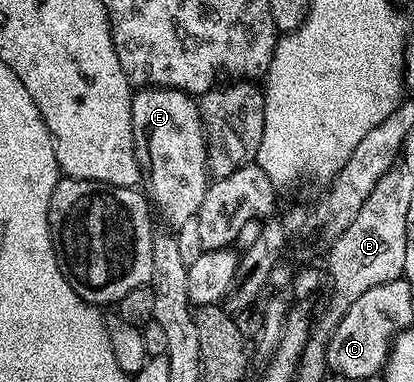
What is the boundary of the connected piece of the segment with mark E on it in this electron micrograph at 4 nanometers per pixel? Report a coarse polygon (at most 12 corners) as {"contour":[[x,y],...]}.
{"contour":[[130,96],[144,191],[171,228],[212,180],[198,99]]}

